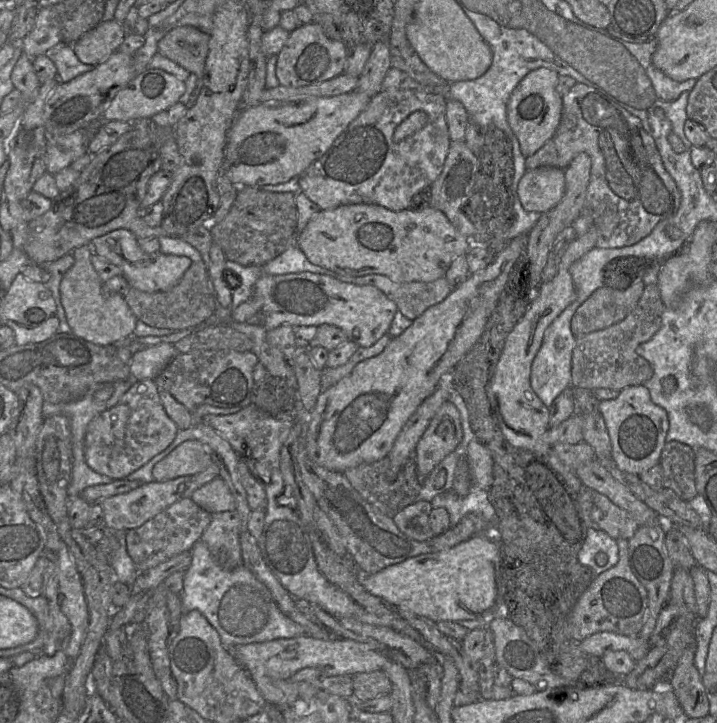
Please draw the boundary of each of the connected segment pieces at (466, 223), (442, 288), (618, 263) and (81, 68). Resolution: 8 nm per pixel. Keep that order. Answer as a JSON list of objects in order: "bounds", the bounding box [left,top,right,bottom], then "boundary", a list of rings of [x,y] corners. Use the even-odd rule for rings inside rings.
[{"bounds":[430,141,480,239],"boundary":[[[451,141],[449,152],[440,176],[431,185],[430,206],[442,211],[454,227],[466,238],[472,239],[475,227],[464,212],[468,204],[478,177],[480,164],[477,156],[465,141]]]},{"bounds":[336,273,451,320],"boundary":[[[336,273],[336,279],[356,285],[376,286],[395,302],[398,310],[410,320],[416,319],[428,308],[442,302],[451,293],[446,277],[432,282],[395,282],[379,274],[353,277]]]},{"bounds":[604,257,650,290],"boundary":[[[619,257],[611,260],[604,268],[605,285],[624,290],[643,276],[650,266],[648,259],[642,257]]]},{"bounds":[45,43,94,83],"boundary":[[[60,43],[49,49],[45,54],[54,62],[60,83],[67,83],[94,69],[93,65],[84,64],[78,59],[73,45]]]}]

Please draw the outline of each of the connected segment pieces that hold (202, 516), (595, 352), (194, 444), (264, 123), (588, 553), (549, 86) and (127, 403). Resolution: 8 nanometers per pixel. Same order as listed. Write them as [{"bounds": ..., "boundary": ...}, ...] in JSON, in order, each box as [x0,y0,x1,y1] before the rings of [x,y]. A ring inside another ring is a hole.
[{"bounds":[124,498,212,572],"boundary":[[[182,498],[138,528],[124,533],[127,552],[137,570],[144,572],[170,558],[191,550],[209,525],[212,514],[195,504],[191,498]]]},{"bounds":[572,284,664,391],"boundary":[[[650,284],[644,287],[637,305],[622,321],[576,337],[572,353],[572,387],[621,391],[630,386],[643,385],[650,380],[654,373],[653,368],[646,359],[637,354],[636,348],[651,339],[660,329],[664,308],[658,286]]]},{"bounds":[152,440,213,482],"boundary":[[[198,440],[186,441],[171,451],[152,469],[156,482],[165,482],[181,476],[194,476],[213,463],[211,453]]]},{"bounds":[222,91,372,187],"boundary":[[[352,91],[333,97],[308,97],[295,104],[269,107],[263,104],[247,107],[238,113],[231,126],[225,145],[222,168],[228,179],[238,187],[276,185],[298,177],[315,160],[322,157],[349,124],[367,107],[372,97]]]},{"bounds":[577,528,618,576],"boundary":[[[588,528],[587,536],[577,557],[582,565],[593,570],[594,576],[598,576],[618,562],[618,544],[606,532]],[[599,552],[603,552],[608,556],[608,561],[604,566],[599,566],[596,563],[595,556]]]},{"bounds":[508,68,563,157],"boundary":[[[548,68],[529,72],[516,86],[508,102],[508,122],[517,136],[524,157],[537,152],[553,139],[560,124],[563,100],[557,92],[559,74]]]},{"bounds":[84,380,178,481],"boundary":[[[154,380],[134,381],[112,408],[96,416],[87,426],[84,455],[88,466],[113,481],[128,475],[164,451],[174,440],[178,427],[168,417]]]}]

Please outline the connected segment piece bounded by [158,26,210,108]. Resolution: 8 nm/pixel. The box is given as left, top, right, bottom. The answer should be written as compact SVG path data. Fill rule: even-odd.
M180 26L166 33L158 42L159 54L197 76L197 84L186 104L187 108L195 103L203 86L209 40L209 34L193 26Z

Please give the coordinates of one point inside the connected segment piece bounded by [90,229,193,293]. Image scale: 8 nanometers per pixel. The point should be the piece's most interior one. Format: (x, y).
(155, 272)

